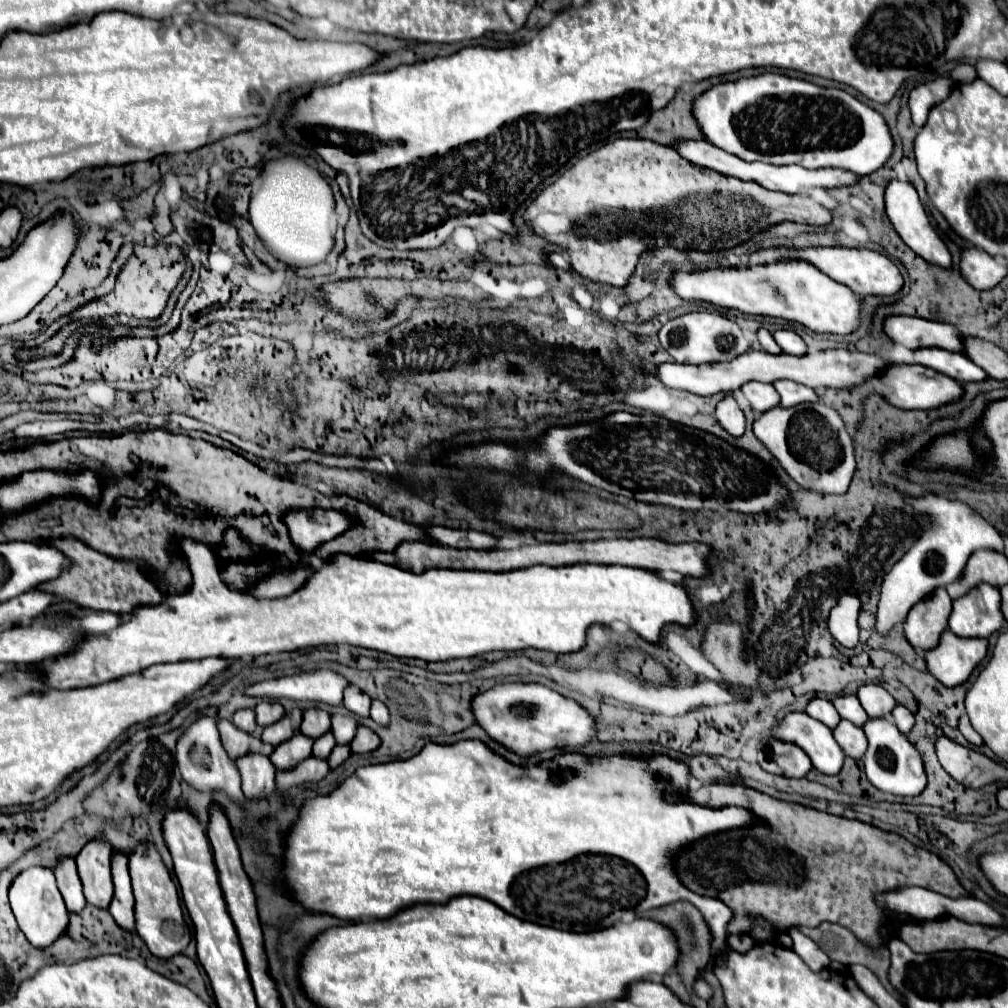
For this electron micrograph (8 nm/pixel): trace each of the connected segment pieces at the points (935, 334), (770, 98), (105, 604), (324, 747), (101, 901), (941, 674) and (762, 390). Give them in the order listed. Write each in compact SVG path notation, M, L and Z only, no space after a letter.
M887 316L883 320L885 334L911 350L915 348L943 348L951 352L963 352L963 334L953 324L941 324L921 320L917 316Z
M775 72L713 86L695 100L693 116L711 144L747 162L843 168L867 176L879 170L893 152L893 138L879 112L845 90L821 88Z
M61 538L61 540L51 540L51 542L55 548L59 548L63 554L67 554L73 560L73 566L69 570L63 570L57 580L41 584L39 590L53 592L63 602L71 600L91 610L109 610L117 614L129 614L139 606L161 604L163 600L161 592L153 584L149 584L149 580L139 572L137 564L127 562L127 560L115 560L111 556L95 552L85 542L75 540L75 538Z
M327 732L327 734L323 734L319 740L315 740L315 744L313 744L313 756L327 758L327 756L329 756L329 752L333 750L333 746L335 746L333 734L331 734L331 732Z
M105 838L91 840L75 858L83 894L95 908L109 908L113 896L111 882L111 846Z
M949 630L941 636L941 644L933 652L925 652L929 672L945 686L963 684L985 656L985 638L959 638Z
M747 382L741 386L741 392L751 402L751 406L759 412L767 412L779 404L779 396L777 396L777 390L773 388L773 384Z

